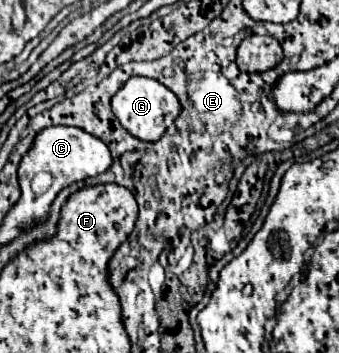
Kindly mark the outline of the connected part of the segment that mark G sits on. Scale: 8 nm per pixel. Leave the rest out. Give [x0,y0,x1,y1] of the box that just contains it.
[112,77,182,141]

